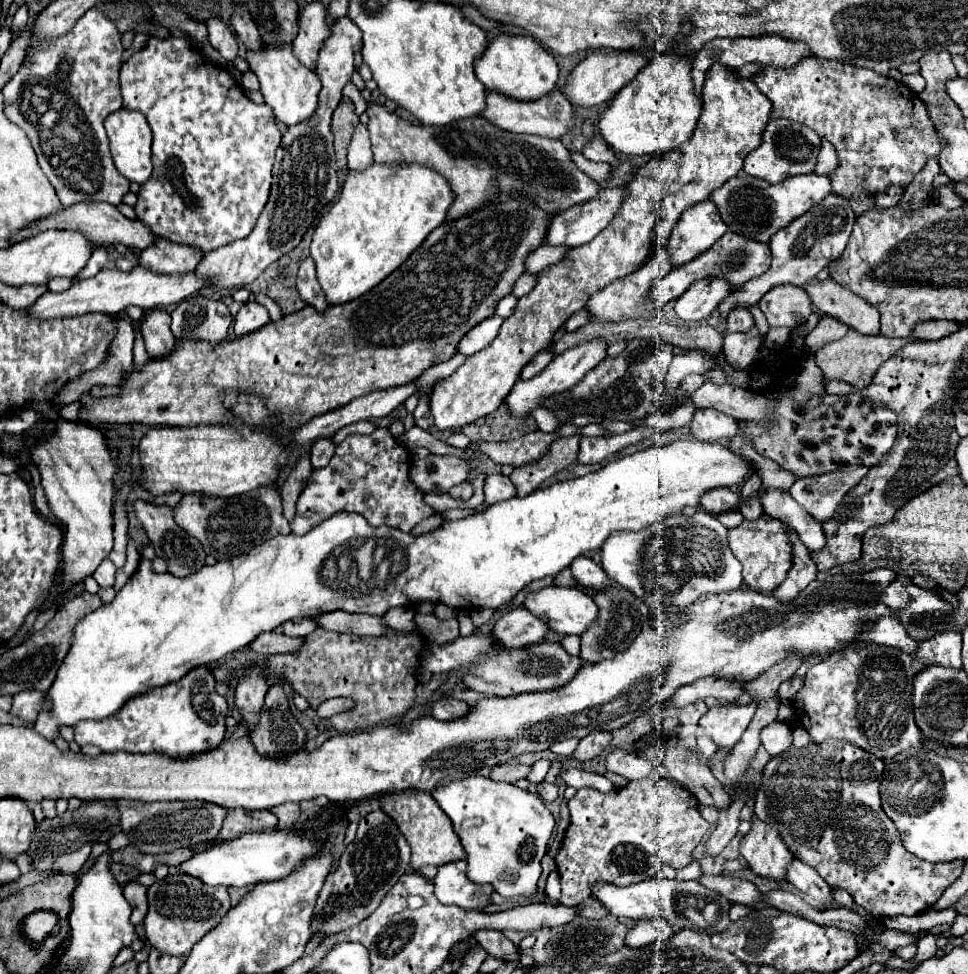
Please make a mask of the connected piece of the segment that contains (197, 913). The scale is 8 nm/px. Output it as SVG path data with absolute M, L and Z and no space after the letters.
M173 872L163 880L157 880L147 888L149 912L145 916L145 936L149 944L171 956L187 956L191 948L211 930L231 908L229 888L211 888L195 876L183 876L183 872Z

